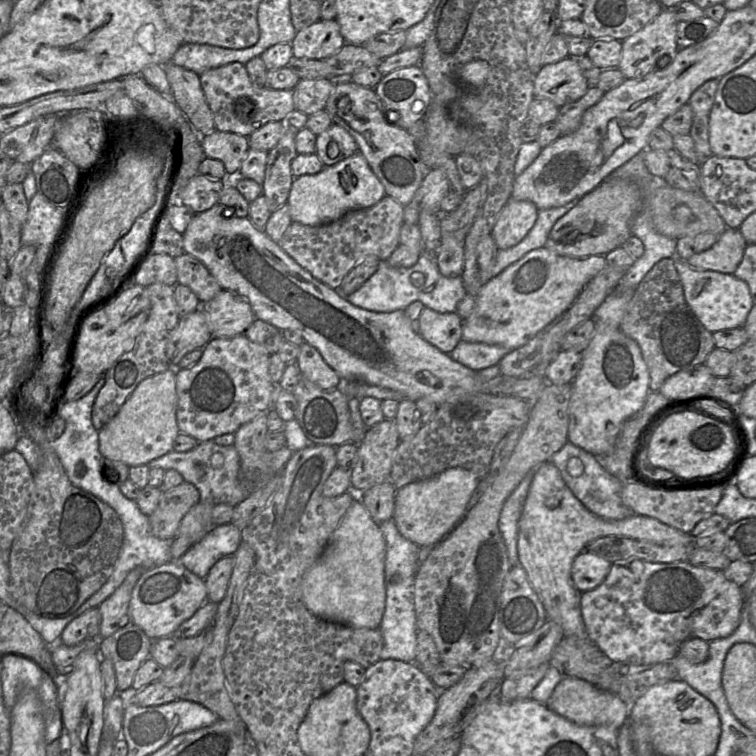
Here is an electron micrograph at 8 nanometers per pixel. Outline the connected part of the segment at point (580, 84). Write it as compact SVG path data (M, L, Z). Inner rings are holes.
M570 56L542 66L533 84L535 97L549 99L558 107L579 100L590 87L576 59Z

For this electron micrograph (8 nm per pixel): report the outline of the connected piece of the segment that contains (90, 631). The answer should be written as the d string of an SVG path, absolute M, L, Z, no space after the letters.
M91 608L73 619L63 630L59 643L75 646L88 638L99 638L101 615L98 608Z

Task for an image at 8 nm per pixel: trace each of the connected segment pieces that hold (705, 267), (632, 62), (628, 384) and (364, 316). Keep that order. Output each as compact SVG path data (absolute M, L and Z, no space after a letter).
M727 228L711 248L694 254L687 263L696 270L734 274L747 245L739 229Z
M663 8L660 14L645 27L624 39L618 69L625 79L642 78L656 69L656 62L663 55L674 59L679 47L676 42L678 21L672 11Z
M620 329L596 330L581 354L581 369L571 383L568 441L594 456L601 456L611 451L623 423L643 407L650 393L650 375L639 345Z
M218 202L207 211L194 215L182 234L185 253L200 260L222 289L246 300L257 319L281 331L292 329L300 332L304 342L314 346L343 381L387 388L398 392L402 398L414 402L426 398L437 405L467 394L490 392L489 383L484 383L476 371L454 361L449 354L441 352L414 332L405 310L381 313L354 306L339 290L315 279L248 217L226 217L225 208Z

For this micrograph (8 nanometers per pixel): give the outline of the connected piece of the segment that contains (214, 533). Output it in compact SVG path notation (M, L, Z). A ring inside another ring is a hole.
M232 523L217 525L200 541L193 544L178 562L204 579L218 560L235 554L240 542L241 529Z

